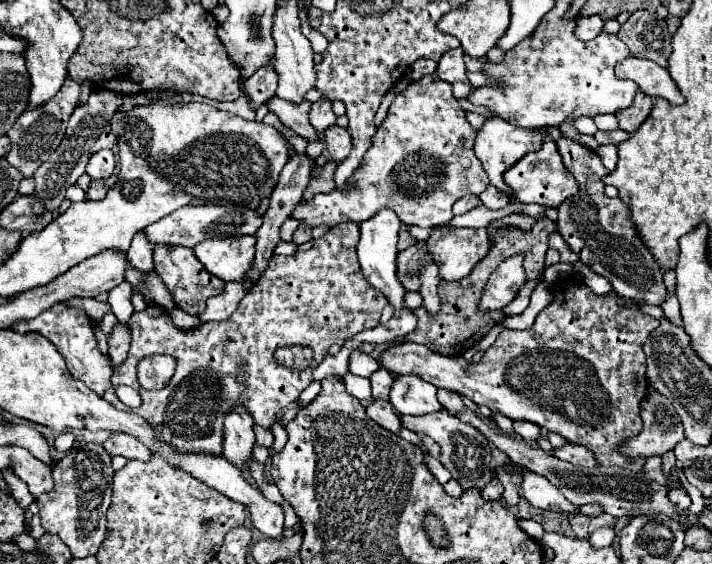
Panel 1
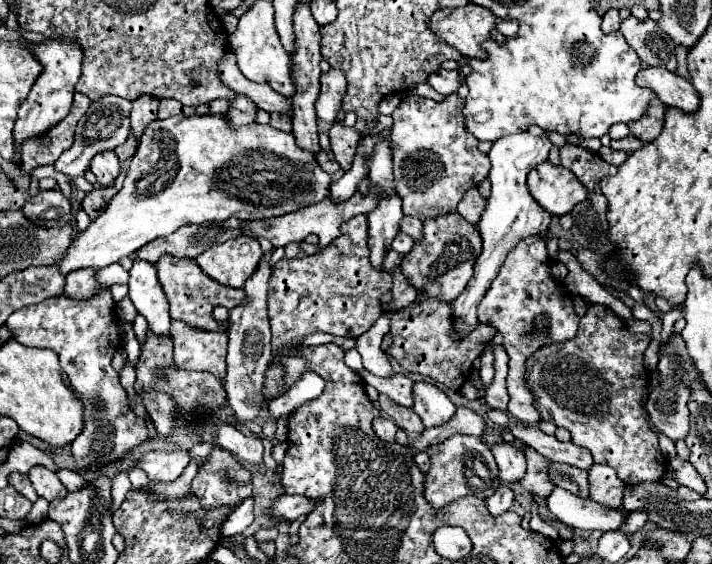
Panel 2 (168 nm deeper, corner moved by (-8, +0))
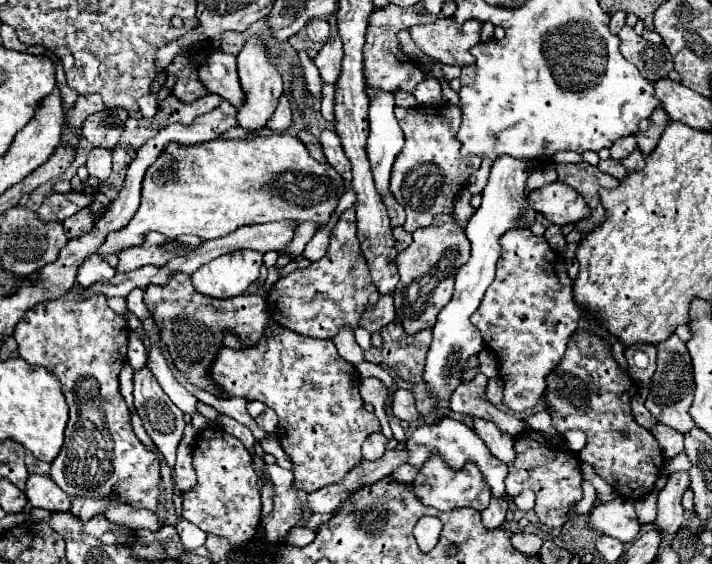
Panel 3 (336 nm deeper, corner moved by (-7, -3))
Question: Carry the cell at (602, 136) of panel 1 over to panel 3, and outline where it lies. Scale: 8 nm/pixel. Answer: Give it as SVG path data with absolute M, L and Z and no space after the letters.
M635 149L627 159L623 159L621 161L621 165L631 173L631 171L639 171L639 169L643 169L643 165L645 165L645 155L639 151L639 149Z

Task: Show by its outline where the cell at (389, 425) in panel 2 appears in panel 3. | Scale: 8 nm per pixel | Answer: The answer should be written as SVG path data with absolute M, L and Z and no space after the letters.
M373 433L371 437L367 437L367 441L363 443L363 449L361 449L363 461L375 461L375 459L383 457L385 445L387 445L387 439L381 433Z

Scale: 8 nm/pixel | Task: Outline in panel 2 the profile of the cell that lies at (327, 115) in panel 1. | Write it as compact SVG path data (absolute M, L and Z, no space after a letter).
M330 70L326 74L322 74L320 78L322 90L316 102L316 114L320 120L332 124L336 122L336 116L342 108L342 98L346 94L346 78L340 70Z

